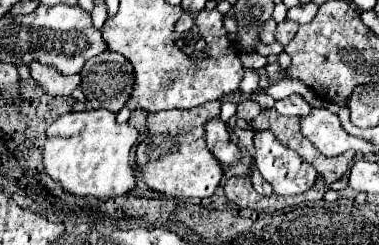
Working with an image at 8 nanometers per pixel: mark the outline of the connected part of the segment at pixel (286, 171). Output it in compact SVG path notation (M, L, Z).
M271 131L255 133L257 167L275 195L297 195L315 185L317 169L281 145Z

